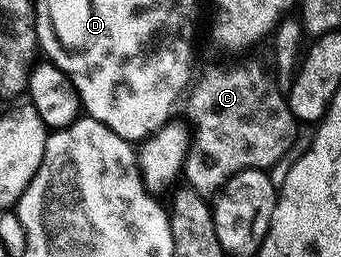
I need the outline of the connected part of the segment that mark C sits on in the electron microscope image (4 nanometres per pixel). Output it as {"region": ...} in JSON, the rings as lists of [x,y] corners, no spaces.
{"region":[[[238,64],[235,68],[218,68],[215,72],[208,72],[197,80],[198,77],[193,81],[185,97],[192,135],[190,149],[186,151],[184,180],[189,188],[210,198],[233,176],[240,174],[240,170],[253,168],[269,170],[292,146],[300,124],[292,114],[289,99],[278,89],[271,73],[266,73],[258,64]]]}

